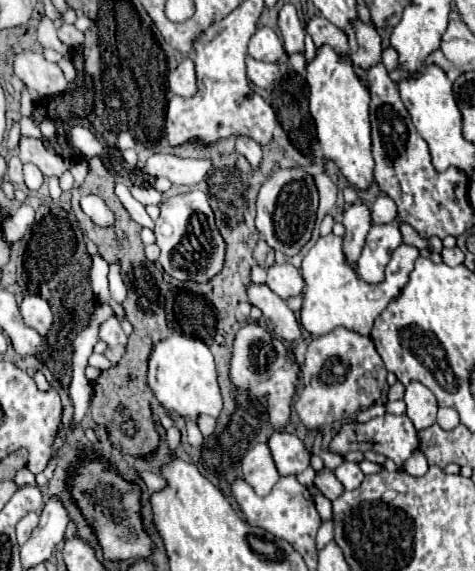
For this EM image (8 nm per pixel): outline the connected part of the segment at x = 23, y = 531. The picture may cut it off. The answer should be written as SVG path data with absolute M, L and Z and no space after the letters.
M29 513L17 523L17 541L19 541L19 545L23 545L29 539L29 535L37 527L37 523L39 523L39 515L37 513Z

